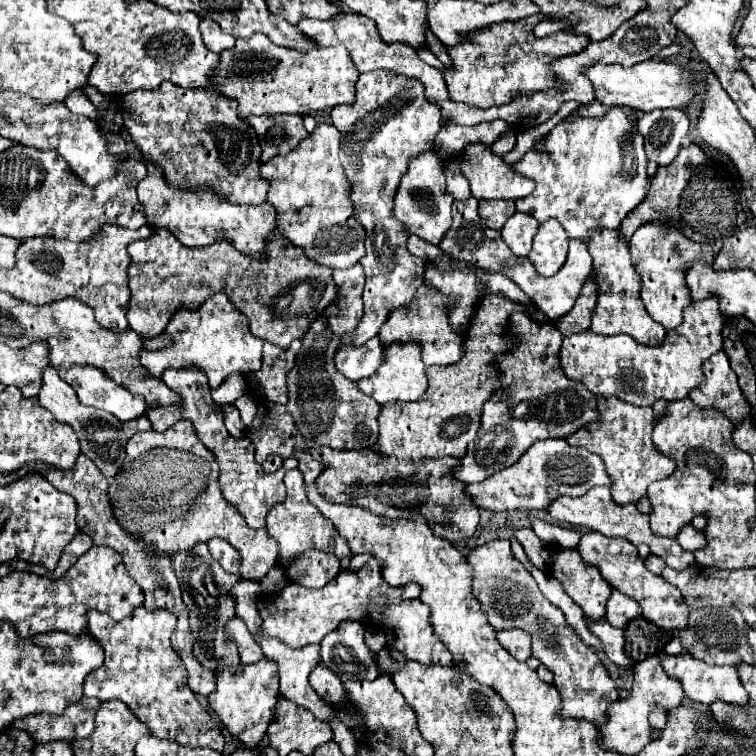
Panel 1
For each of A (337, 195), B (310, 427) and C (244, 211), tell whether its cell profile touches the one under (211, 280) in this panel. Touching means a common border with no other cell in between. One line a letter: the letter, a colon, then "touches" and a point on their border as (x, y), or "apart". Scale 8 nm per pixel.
A: touches (303, 251)
B: touches (326, 306)
C: touches (219, 241)

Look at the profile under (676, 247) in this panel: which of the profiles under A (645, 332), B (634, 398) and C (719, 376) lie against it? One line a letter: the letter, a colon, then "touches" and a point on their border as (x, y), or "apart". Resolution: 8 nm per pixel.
A: touches (639, 290)
B: touches (682, 318)
C: apart

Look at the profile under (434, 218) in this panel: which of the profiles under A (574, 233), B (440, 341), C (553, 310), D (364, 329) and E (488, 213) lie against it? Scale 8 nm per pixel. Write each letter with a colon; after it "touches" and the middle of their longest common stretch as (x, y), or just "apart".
A: apart
B: apart
C: touches (450, 224)
D: touches (396, 190)
E: apart

